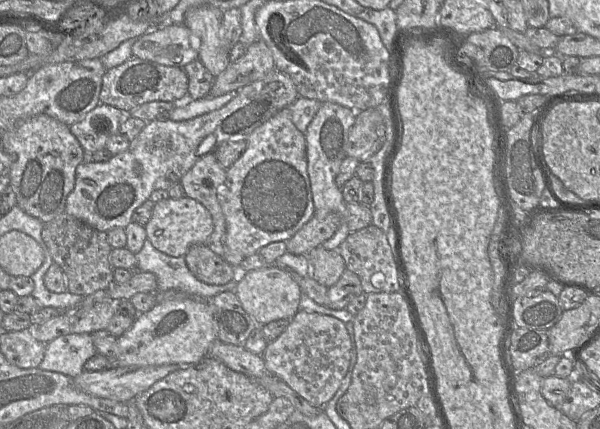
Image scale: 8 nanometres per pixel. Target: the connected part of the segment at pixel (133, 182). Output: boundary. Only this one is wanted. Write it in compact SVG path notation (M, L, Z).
M276 69L238 91L222 108L183 121L146 122L141 132L130 141L129 148L106 162L82 162L76 168L74 189L66 200L65 211L98 231L125 228L132 222L134 211L155 190L169 190L205 154L231 140L246 139L260 125L299 97L292 79Z

